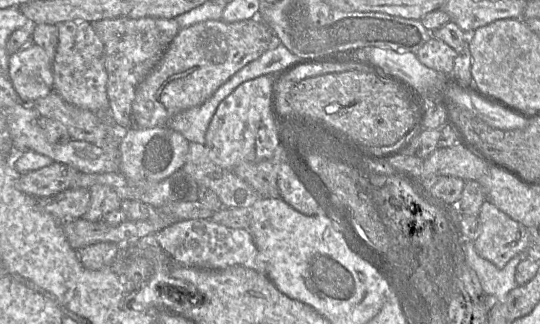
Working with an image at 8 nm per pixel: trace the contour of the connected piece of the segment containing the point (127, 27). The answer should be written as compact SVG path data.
M128 16L103 19L91 24L104 46L110 118L122 132L132 128L132 102L138 85L159 62L180 31L180 26L176 19L132 19Z

